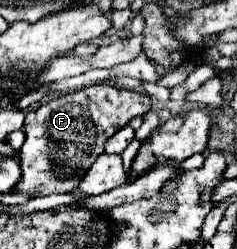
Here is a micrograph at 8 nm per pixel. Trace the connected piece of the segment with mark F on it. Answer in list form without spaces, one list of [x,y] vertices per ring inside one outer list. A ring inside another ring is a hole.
[[[103,83],[85,87],[69,95],[59,95],[49,103],[43,103],[37,109],[29,111],[23,125],[27,139],[19,149],[23,179],[17,185],[17,191],[51,195],[77,189],[81,175],[85,175],[85,171],[93,165],[93,159],[103,153],[103,143],[107,143],[107,139],[113,137],[121,127],[125,127],[133,117],[145,115],[149,109],[149,95],[117,89]]]

